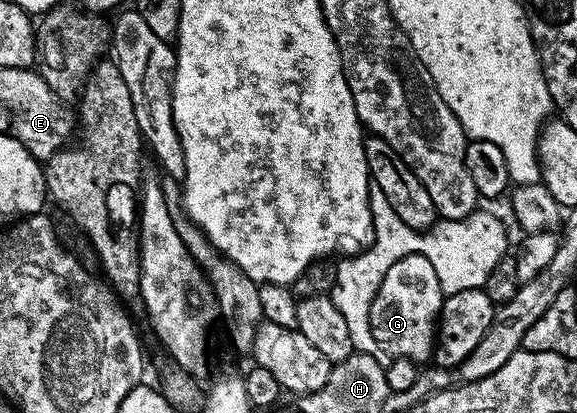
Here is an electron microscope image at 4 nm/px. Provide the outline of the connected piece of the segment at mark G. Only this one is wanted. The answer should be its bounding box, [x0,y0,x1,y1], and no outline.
[370,255,443,365]

